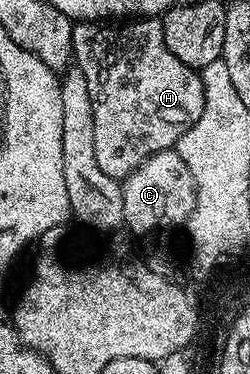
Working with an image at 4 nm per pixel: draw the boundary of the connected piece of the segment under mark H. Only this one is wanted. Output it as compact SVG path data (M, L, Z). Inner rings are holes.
M135 17L130 21L79 21L71 29L74 66L85 75L93 107L93 138L97 164L109 177L122 181L147 158L169 150L201 117L205 105L200 72L181 65L165 46L163 24L155 17Z

